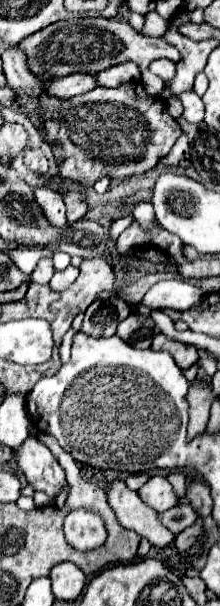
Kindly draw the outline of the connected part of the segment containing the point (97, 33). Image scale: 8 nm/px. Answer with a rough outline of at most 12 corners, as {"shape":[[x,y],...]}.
{"shape":[[72,18],[26,38],[32,72],[56,78],[132,60],[152,96],[148,66],[180,62],[162,38],[126,18]]}

